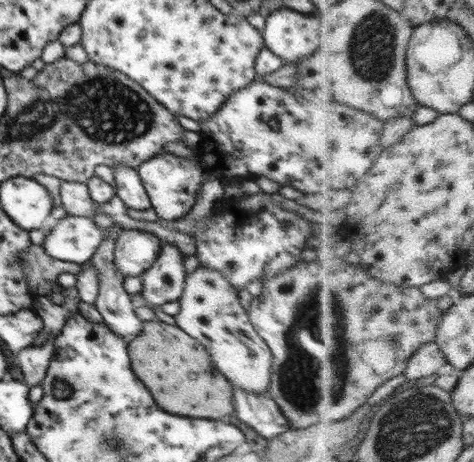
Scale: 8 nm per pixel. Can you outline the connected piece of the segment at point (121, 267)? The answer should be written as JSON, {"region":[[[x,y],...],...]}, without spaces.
{"region":[[[141,230],[124,232],[115,247],[114,261],[116,271],[125,277],[140,277],[154,265],[161,252],[161,240]]]}

